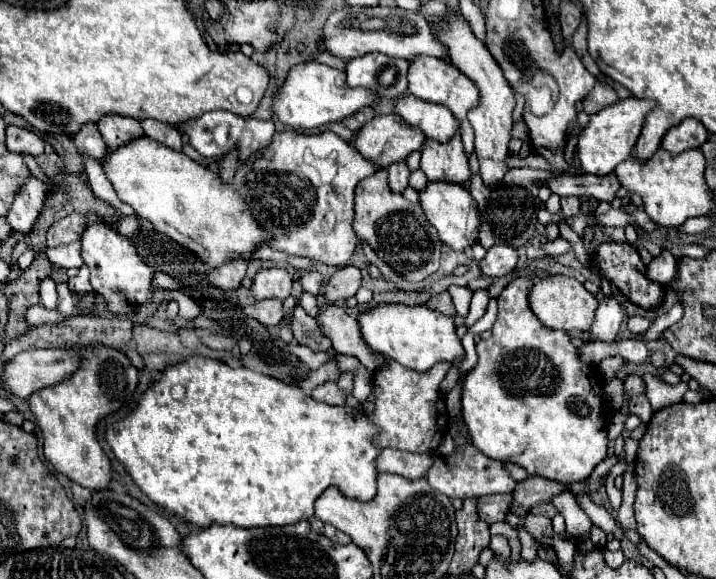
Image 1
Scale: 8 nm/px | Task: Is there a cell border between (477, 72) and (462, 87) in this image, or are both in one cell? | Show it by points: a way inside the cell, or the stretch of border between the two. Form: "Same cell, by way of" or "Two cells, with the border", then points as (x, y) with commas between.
Two cells, with the border (449, 61), (476, 85), (480, 95), (479, 104), (467, 113), (467, 119), (473, 128), (475, 136), (475, 153)

